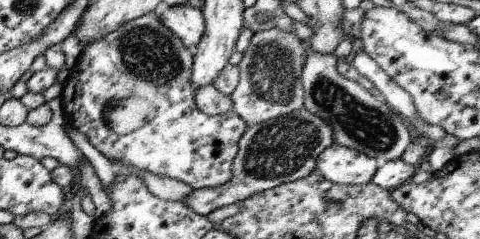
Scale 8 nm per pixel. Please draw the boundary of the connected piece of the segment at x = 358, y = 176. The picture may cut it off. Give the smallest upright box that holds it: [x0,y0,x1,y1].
[315,144,376,185]

